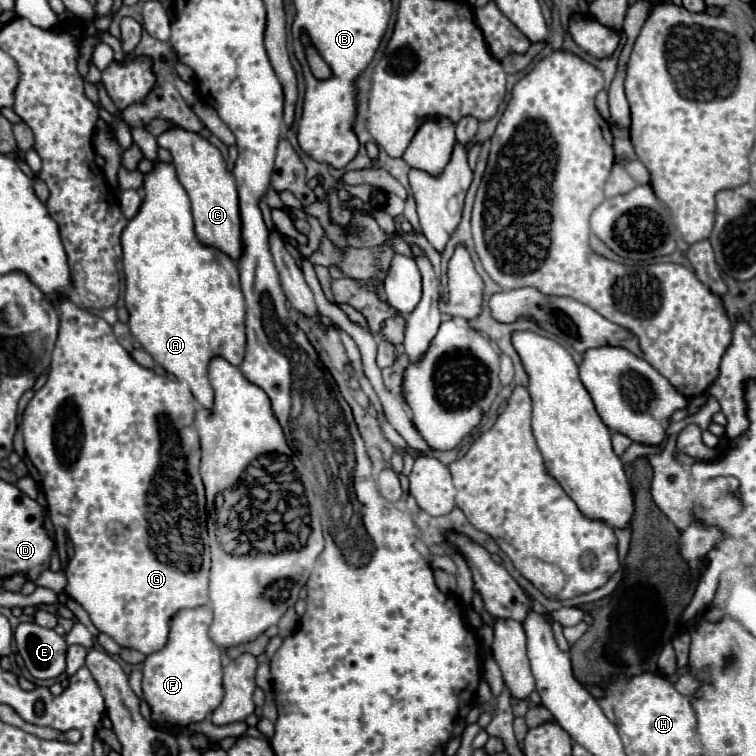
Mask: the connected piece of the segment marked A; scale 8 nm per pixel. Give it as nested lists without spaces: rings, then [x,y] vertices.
[[[130,129],[134,143],[142,149],[144,157],[154,163],[154,169],[144,175],[144,201],[140,211],[130,219],[122,231],[122,265],[126,275],[126,309],[130,313],[128,327],[132,335],[142,343],[142,347],[160,363],[168,376],[188,385],[196,400],[196,411],[214,403],[214,391],[208,383],[208,361],[214,355],[222,355],[232,365],[240,365],[244,359],[246,333],[244,333],[244,295],[238,281],[238,267],[232,257],[216,247],[202,245],[194,233],[194,221],[190,211],[190,197],[176,177],[172,163],[158,161],[156,137],[146,129]]]

